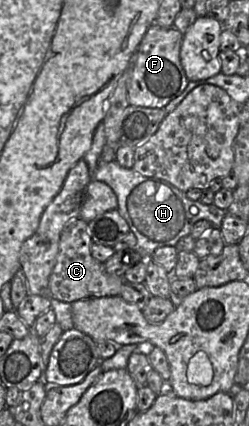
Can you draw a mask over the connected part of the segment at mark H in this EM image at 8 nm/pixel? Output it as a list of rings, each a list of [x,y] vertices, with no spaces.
[[[102,121],[96,127],[91,148],[83,159],[89,167],[92,179],[105,182],[115,192],[118,201],[117,210],[128,223],[130,231],[137,239],[136,246],[145,256],[151,257],[159,247],[175,246],[179,239],[191,233],[193,225],[199,220],[207,220],[213,228],[220,228],[227,212],[213,203],[206,205],[199,200],[191,200],[185,192],[170,182],[144,176],[134,168],[122,167],[116,160],[99,164],[99,157],[105,144],[105,125]]]

